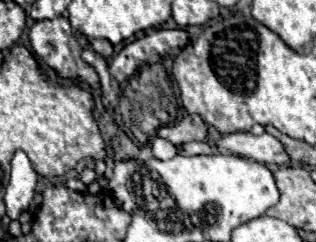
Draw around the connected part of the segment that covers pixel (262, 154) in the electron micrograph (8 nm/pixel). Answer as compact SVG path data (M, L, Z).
M232 132L232 134L222 134L222 138L216 144L218 148L242 156L242 158L250 158L256 162L264 162L264 164L290 164L288 154L284 152L282 144L270 136L270 134L262 134L262 136L254 136L250 132Z

